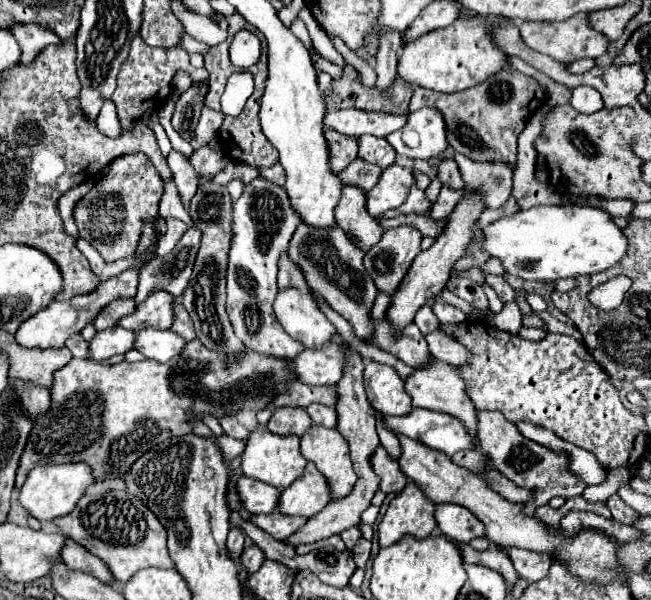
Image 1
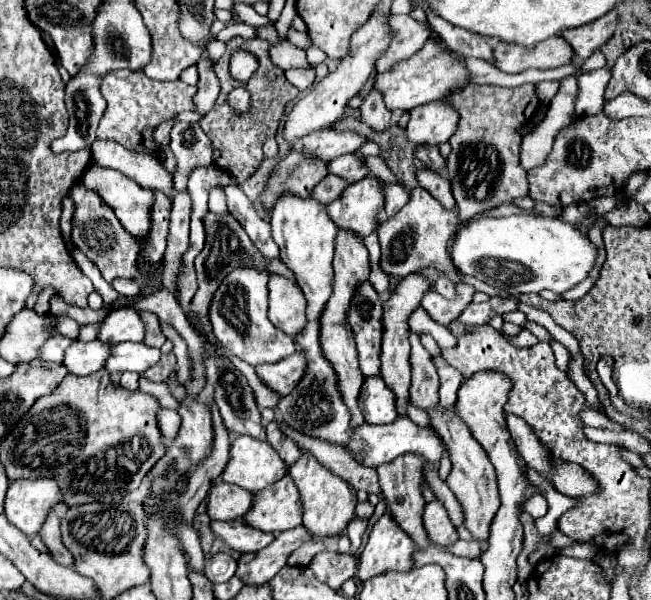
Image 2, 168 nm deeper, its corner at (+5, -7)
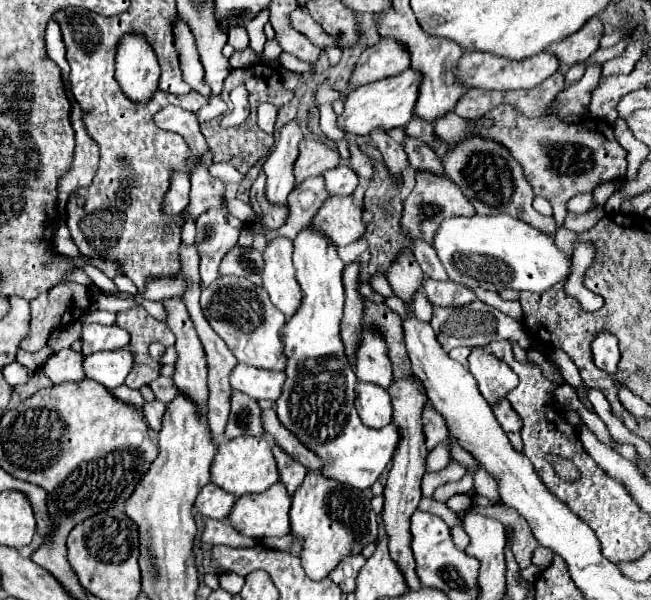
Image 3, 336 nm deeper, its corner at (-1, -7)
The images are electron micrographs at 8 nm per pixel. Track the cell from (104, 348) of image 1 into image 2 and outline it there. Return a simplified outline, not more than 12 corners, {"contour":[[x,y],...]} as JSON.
{"contour":[[72,341],[64,367],[72,375],[90,375],[104,367],[110,345]]}

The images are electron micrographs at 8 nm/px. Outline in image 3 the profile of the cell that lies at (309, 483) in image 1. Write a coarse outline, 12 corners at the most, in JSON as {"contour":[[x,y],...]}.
{"contour":[[284,483],[242,495],[228,521],[246,537],[290,531]]}

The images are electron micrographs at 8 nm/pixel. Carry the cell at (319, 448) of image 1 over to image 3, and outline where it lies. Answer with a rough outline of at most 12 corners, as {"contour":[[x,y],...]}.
{"contour":[[308,469],[290,527],[314,581],[374,543],[362,491]]}

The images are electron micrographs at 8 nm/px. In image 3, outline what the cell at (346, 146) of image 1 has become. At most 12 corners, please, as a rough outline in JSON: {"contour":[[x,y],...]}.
{"contour":[[260,171],[250,201],[260,223],[280,227],[290,215],[288,205],[266,197],[266,175]]}

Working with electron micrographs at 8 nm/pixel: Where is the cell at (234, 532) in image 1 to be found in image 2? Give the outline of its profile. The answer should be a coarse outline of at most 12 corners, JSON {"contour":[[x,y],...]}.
{"contour":[[226,553],[210,557],[204,575],[212,583],[234,577],[236,561]]}

